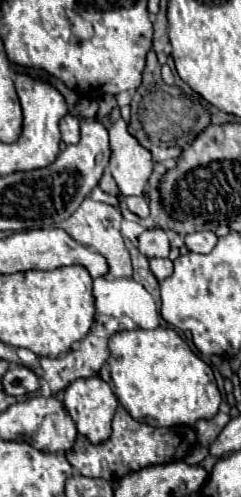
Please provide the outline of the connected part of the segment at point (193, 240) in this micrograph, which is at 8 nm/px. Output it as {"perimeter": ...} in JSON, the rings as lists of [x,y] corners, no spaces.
{"perimeter":[[[192,232],[184,236],[184,244],[190,252],[198,252],[198,254],[208,254],[214,246],[216,246],[218,238],[214,232]]]}

